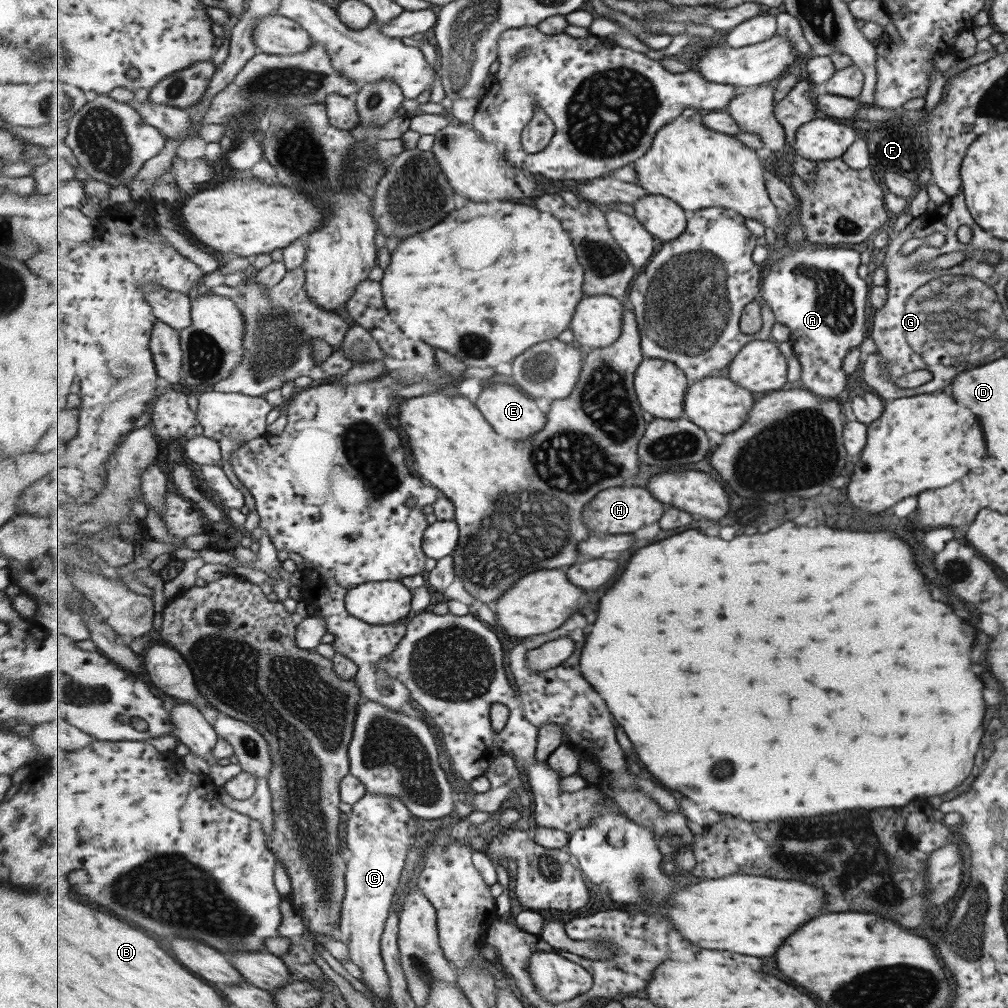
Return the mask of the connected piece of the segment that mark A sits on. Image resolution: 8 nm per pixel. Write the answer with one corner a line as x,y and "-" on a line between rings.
810,242
801,248
788,248
779,263
773,264
762,279
762,300
749,302
741,316
741,332
752,335
764,324
761,304
771,306
777,322
791,328
790,341
802,365
804,388
821,397
841,394
847,384
842,368
851,348
865,338
865,302
869,288
855,270
859,256
853,250
823,250

